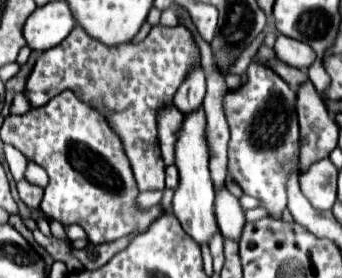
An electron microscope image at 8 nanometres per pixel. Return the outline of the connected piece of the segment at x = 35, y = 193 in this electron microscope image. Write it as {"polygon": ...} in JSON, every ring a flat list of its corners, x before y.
{"polygon":[[20,180,20,182,18,182,18,194,20,194,22,202,24,202,28,208,38,210,38,204,40,204,40,200,42,200,42,192,44,192,44,190,42,190,40,186,30,184,28,180]]}

